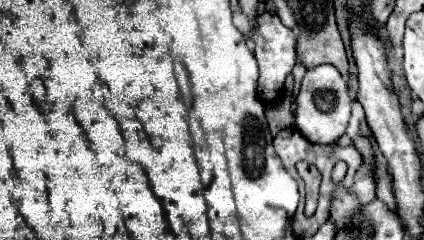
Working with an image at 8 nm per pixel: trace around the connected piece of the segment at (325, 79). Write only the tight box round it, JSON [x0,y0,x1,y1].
[295,66,352,144]

